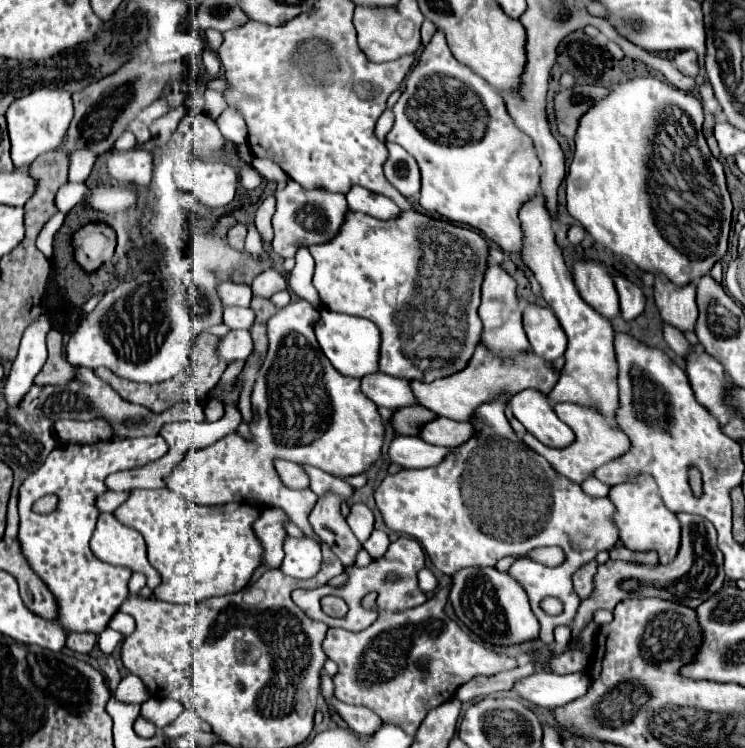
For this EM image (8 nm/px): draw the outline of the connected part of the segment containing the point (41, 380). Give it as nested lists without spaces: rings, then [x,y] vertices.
[[[52,330],[46,336],[48,344],[48,360],[40,374],[36,376],[34,384],[38,386],[64,386],[76,378],[76,368],[66,364],[62,358],[62,332]]]

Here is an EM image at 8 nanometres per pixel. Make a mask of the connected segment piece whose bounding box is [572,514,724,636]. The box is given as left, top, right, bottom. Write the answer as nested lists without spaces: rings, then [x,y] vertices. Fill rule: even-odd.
[[[678,514],[678,520],[682,524],[682,544],[678,556],[666,564],[666,566],[640,566],[640,564],[626,564],[608,560],[606,564],[598,566],[598,574],[594,578],[596,588],[594,594],[588,600],[582,600],[578,614],[574,618],[572,634],[576,636],[586,622],[592,618],[594,610],[606,608],[614,610],[614,606],[624,598],[662,598],[680,602],[688,608],[696,608],[704,600],[708,600],[712,594],[716,594],[724,584],[724,556],[718,552],[716,544],[716,530],[714,526],[696,514]]]

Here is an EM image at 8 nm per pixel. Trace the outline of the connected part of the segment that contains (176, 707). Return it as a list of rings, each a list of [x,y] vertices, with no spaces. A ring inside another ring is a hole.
[[[166,698],[164,702],[146,702],[144,710],[142,710],[142,716],[152,720],[156,724],[156,728],[162,728],[162,726],[170,724],[182,710],[184,710],[182,704]],[[152,704],[156,704],[156,706],[152,706]]]

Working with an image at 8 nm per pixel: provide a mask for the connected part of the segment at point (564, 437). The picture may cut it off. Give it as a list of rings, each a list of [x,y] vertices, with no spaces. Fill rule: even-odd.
[[[522,390],[512,396],[510,408],[524,428],[534,434],[542,444],[552,448],[564,448],[574,440],[574,432],[556,416],[548,398],[534,390]]]

